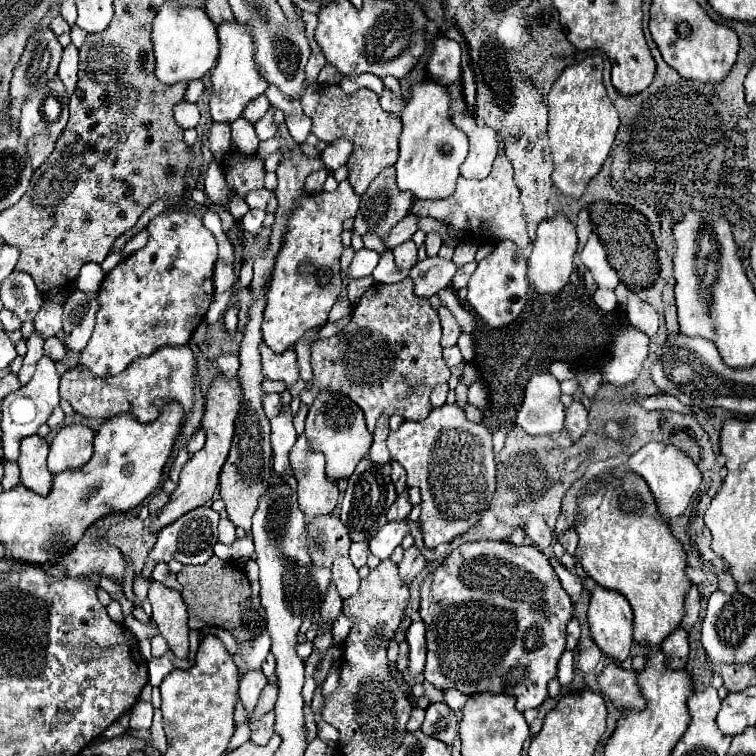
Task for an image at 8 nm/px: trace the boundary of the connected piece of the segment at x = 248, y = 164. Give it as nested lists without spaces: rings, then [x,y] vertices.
[[[230,149],[222,161],[222,171],[226,177],[226,183],[230,189],[236,191],[238,197],[246,197],[252,189],[260,189],[264,187],[264,163],[258,155],[242,155],[236,149]]]

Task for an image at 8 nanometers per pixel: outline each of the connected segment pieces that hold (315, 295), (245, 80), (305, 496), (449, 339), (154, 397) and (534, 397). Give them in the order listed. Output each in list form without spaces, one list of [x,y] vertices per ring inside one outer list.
[[[348,179],[338,183],[338,189],[332,193],[322,191],[320,195],[304,195],[298,201],[298,207],[288,219],[288,231],[282,243],[282,249],[276,259],[276,267],[272,273],[272,283],[268,289],[268,305],[264,311],[264,323],[262,323],[262,333],[264,333],[264,343],[272,347],[276,353],[282,353],[312,327],[322,327],[328,319],[328,313],[332,305],[336,303],[340,291],[342,291],[342,273],[340,273],[340,255],[344,251],[342,247],[342,225],[346,219],[354,217],[358,211],[360,197],[354,195],[354,189],[350,187]]]
[[[236,19],[226,21],[222,25],[218,25],[218,37],[220,37],[220,57],[218,57],[218,65],[212,71],[212,99],[210,99],[210,113],[212,113],[212,121],[220,123],[232,123],[242,115],[242,109],[256,99],[258,95],[262,95],[268,87],[268,81],[260,75],[256,61],[254,61],[254,41],[252,41],[252,33],[250,27],[244,23],[238,23]]]
[[[298,435],[288,459],[298,481],[298,505],[306,521],[312,521],[316,515],[332,513],[338,501],[338,487],[324,473],[322,453],[308,445],[306,435]]]
[[[440,305],[440,309],[438,309],[438,317],[440,317],[440,323],[442,323],[442,347],[456,345],[458,335],[462,333],[458,321],[454,319],[454,315],[444,305]]]
[[[162,347],[162,351],[154,351],[154,355],[142,357],[142,359],[134,359],[134,363],[130,363],[130,367],[126,367],[126,371],[118,373],[118,375],[106,375],[106,377],[94,377],[90,375],[90,371],[84,371],[84,367],[74,367],[68,369],[62,377],[60,377],[60,397],[66,399],[76,413],[84,415],[84,417],[94,417],[94,419],[112,419],[116,415],[122,413],[130,413],[134,415],[140,423],[150,423],[154,421],[160,413],[162,407],[170,401],[178,401],[184,407],[184,419],[182,423],[190,417],[192,407],[194,407],[194,395],[196,395],[196,383],[194,383],[194,371],[196,371],[196,361],[192,355],[192,349],[186,347]]]
[[[552,373],[534,375],[528,381],[516,423],[530,435],[562,431],[564,405],[560,401],[560,385]]]

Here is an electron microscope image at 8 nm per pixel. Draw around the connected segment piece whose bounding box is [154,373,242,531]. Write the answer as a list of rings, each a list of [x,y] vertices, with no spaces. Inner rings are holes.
[[[222,373],[216,375],[208,393],[206,393],[206,409],[204,409],[204,415],[202,415],[202,427],[206,431],[206,443],[198,453],[194,453],[188,459],[188,463],[180,471],[180,481],[178,481],[176,491],[170,495],[170,501],[166,503],[166,507],[162,507],[158,519],[154,521],[156,531],[160,531],[168,523],[176,521],[178,517],[188,513],[190,509],[196,509],[196,507],[200,507],[200,505],[204,505],[206,501],[212,499],[216,485],[218,485],[220,469],[226,463],[226,457],[228,457],[228,451],[230,451],[230,443],[232,443],[232,437],[234,437],[234,423],[236,423],[236,417],[238,417],[240,403],[242,403],[242,387],[238,387],[238,377],[226,377]]]

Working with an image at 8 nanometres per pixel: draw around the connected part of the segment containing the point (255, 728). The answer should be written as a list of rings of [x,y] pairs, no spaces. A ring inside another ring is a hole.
[[[268,711],[266,715],[262,715],[256,721],[250,721],[250,739],[256,745],[266,745],[270,741],[270,737],[274,735],[274,711]]]

